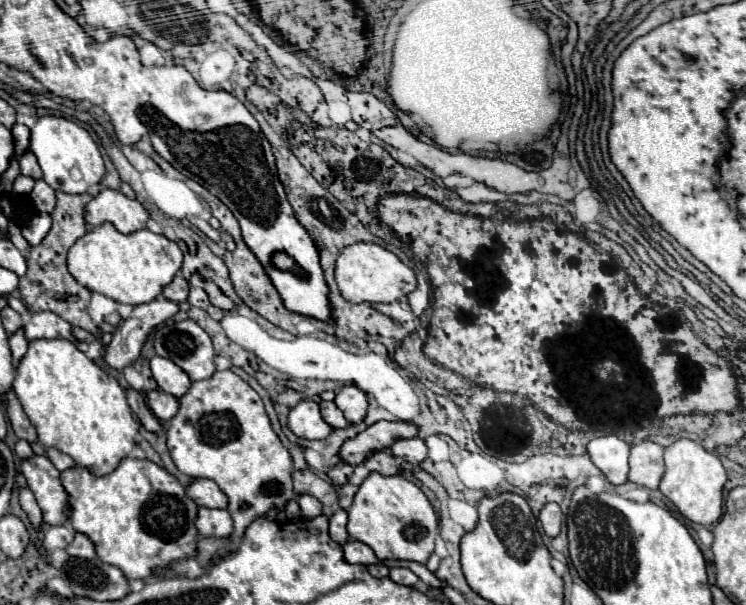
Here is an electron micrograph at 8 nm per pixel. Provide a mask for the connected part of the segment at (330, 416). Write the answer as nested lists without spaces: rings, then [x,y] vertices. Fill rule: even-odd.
[[[320,402],[320,412],[322,412],[322,418],[332,428],[346,428],[348,426],[348,420],[344,418],[342,410],[334,402]]]

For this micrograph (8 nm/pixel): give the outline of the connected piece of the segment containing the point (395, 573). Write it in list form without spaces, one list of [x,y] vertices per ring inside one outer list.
[[[404,566],[390,568],[390,578],[392,578],[396,584],[404,584],[404,586],[414,586],[414,584],[420,580],[410,568],[404,568]]]

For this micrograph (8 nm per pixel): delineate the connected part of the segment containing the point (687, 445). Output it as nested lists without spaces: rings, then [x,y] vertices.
[[[682,438],[666,448],[664,452],[666,462],[666,474],[660,482],[660,492],[694,524],[716,524],[722,516],[724,506],[724,494],[722,488],[728,480],[728,474],[722,466],[722,460],[710,452],[706,452],[696,442]]]

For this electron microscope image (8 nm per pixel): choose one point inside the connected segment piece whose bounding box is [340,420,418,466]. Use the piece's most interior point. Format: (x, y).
(383, 434)

